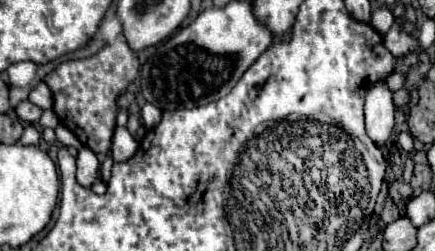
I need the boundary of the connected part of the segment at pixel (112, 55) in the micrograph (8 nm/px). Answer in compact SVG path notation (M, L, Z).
M120 34L112 46L102 46L92 58L62 62L44 78L44 82L54 94L54 112L60 122L72 130L86 148L94 150L96 154L106 154L116 128L116 98L128 88L130 82L134 82L138 72L138 56L130 50L126 38Z

